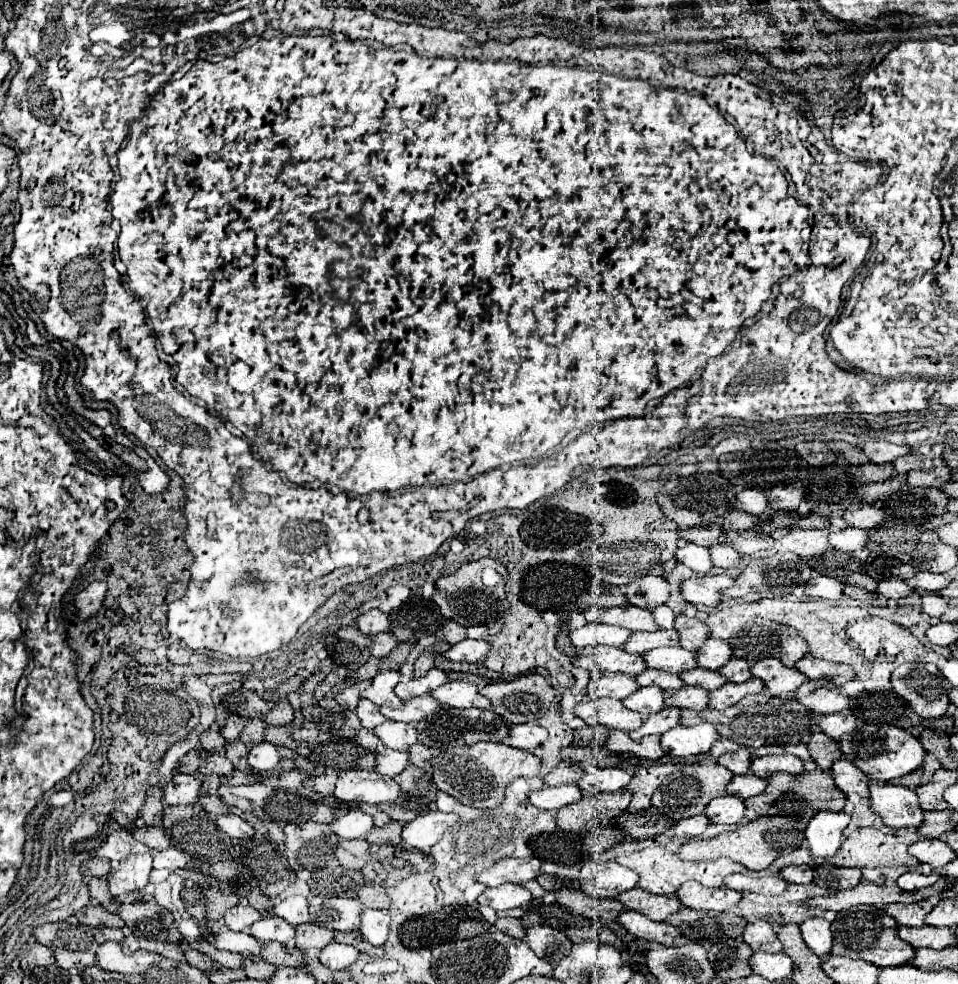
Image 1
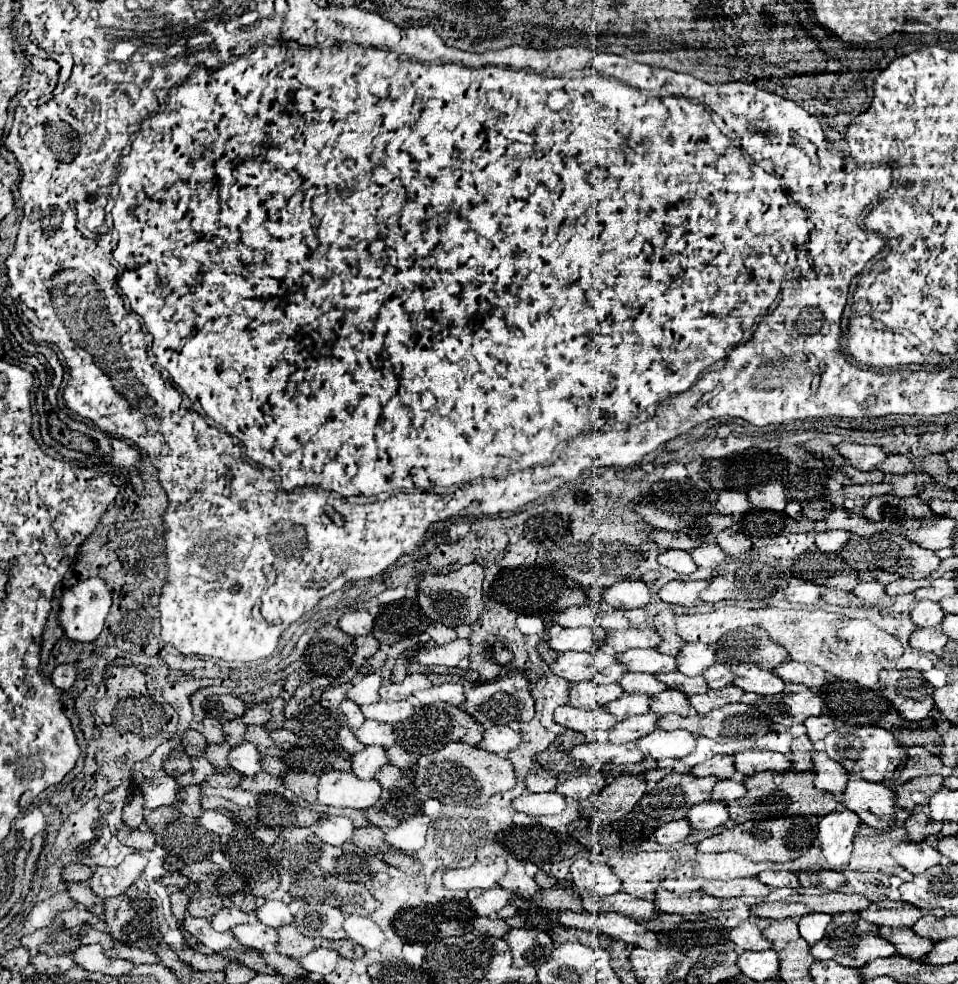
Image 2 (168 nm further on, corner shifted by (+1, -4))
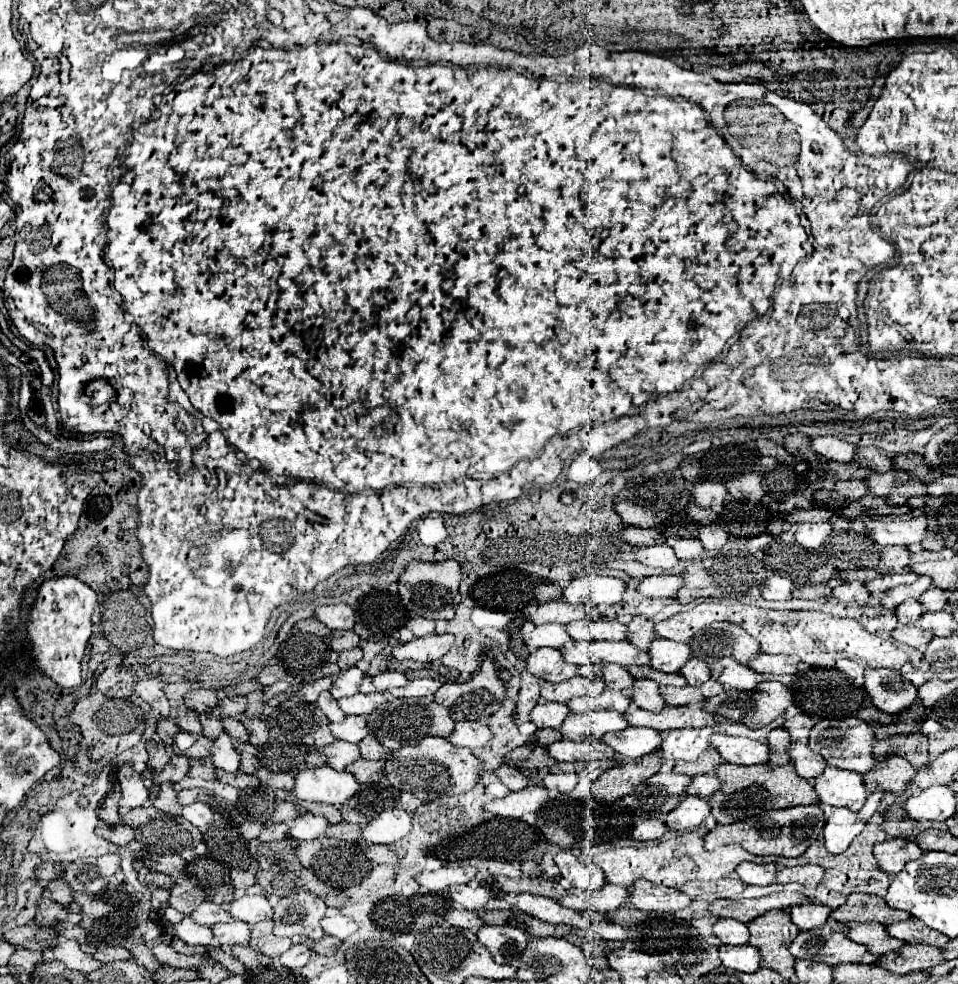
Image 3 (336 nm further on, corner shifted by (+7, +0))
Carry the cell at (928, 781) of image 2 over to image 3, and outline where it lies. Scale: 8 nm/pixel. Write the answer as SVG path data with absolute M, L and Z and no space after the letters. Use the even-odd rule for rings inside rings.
M890 757L886 763L878 763L876 769L864 775L868 793L894 793L902 795L916 777L916 769L898 757Z

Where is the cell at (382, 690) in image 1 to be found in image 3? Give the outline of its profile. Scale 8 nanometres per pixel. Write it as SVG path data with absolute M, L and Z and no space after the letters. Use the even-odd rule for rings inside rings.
M350 667L348 671L340 671L334 677L334 685L330 689L334 699L342 699L342 697L352 697L356 695L360 689L360 683L364 679L364 673L358 667Z

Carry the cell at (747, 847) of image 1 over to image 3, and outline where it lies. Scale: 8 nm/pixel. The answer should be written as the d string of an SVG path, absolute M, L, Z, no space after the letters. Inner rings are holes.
M818 805L808 807L792 807L780 811L768 811L764 815L750 817L748 821L738 821L730 825L716 825L716 829L708 831L704 837L706 849L716 849L722 845L738 843L752 855L782 855L782 857L800 857L810 843L814 843L824 829L824 813Z

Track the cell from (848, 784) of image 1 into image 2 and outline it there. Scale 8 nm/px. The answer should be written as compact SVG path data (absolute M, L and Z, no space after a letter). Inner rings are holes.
M814 753L812 755L812 771L816 773L814 785L822 791L832 793L836 799L840 799L840 795L846 789L846 781L848 781L848 773L844 771L844 767L840 767L836 761L832 761L826 753Z

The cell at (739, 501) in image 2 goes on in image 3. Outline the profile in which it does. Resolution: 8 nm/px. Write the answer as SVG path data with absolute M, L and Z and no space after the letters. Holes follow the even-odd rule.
M706 481L706 483L698 483L698 485L692 489L692 497L694 497L694 501L696 501L700 507L714 509L714 507L722 507L722 505L728 501L728 491L726 491L726 487L720 485L720 483Z

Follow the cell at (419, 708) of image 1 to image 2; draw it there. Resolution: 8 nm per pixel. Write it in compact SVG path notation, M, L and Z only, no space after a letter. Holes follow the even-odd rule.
M378 701L372 705L362 705L360 711L366 719L378 719L382 723L398 723L406 721L414 713L414 707L408 701L392 701L392 703Z

